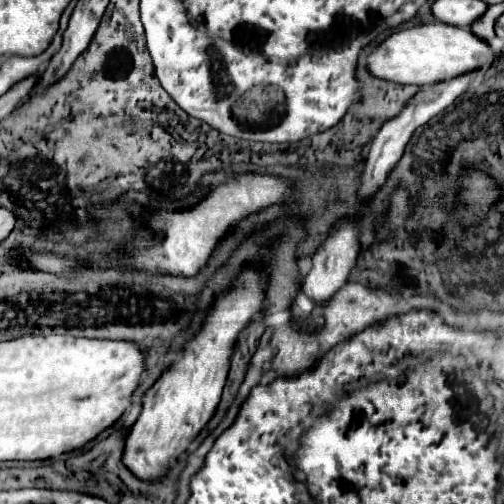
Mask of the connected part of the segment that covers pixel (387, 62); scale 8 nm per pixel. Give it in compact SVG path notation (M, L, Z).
M425 23L391 33L383 43L379 43L371 51L371 55L367 57L367 69L373 77L385 81L423 87L443 79L457 77L467 71L483 69L485 65L493 63L493 59L495 55L491 47L479 37L475 37L469 29L445 23Z

